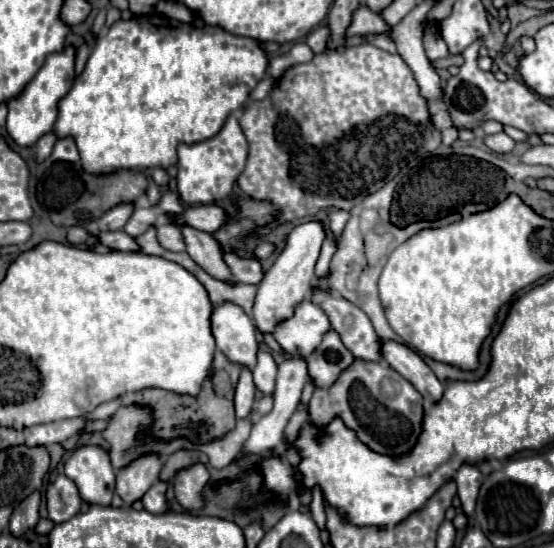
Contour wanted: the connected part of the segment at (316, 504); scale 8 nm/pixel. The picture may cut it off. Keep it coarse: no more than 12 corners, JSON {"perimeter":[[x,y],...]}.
{"perimeter":[[319,491],[311,495],[309,515],[325,529],[325,505]]}

